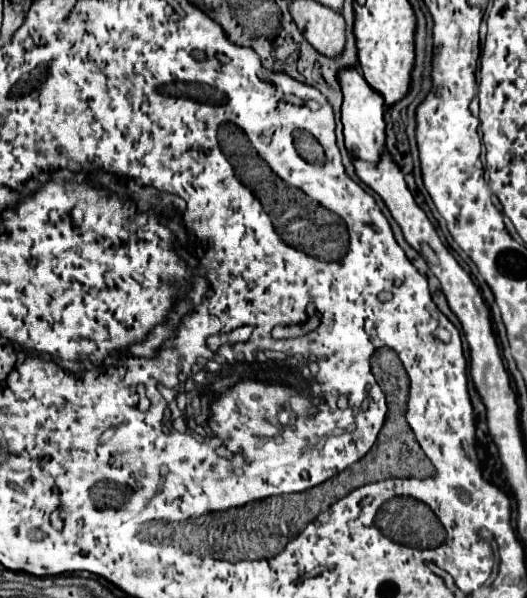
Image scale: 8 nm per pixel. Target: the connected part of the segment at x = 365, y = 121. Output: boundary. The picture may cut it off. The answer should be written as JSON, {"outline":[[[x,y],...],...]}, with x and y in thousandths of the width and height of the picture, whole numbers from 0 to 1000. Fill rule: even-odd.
{"outline":[[[672,115],[645,119],[641,125],[649,156],[653,156],[653,172],[649,172],[649,209],[653,209],[653,232],[657,232],[657,249],[668,263],[717,273],[725,249],[732,242],[732,202],[729,202],[729,166],[702,149],[702,142],[691,135],[691,129]]]}

